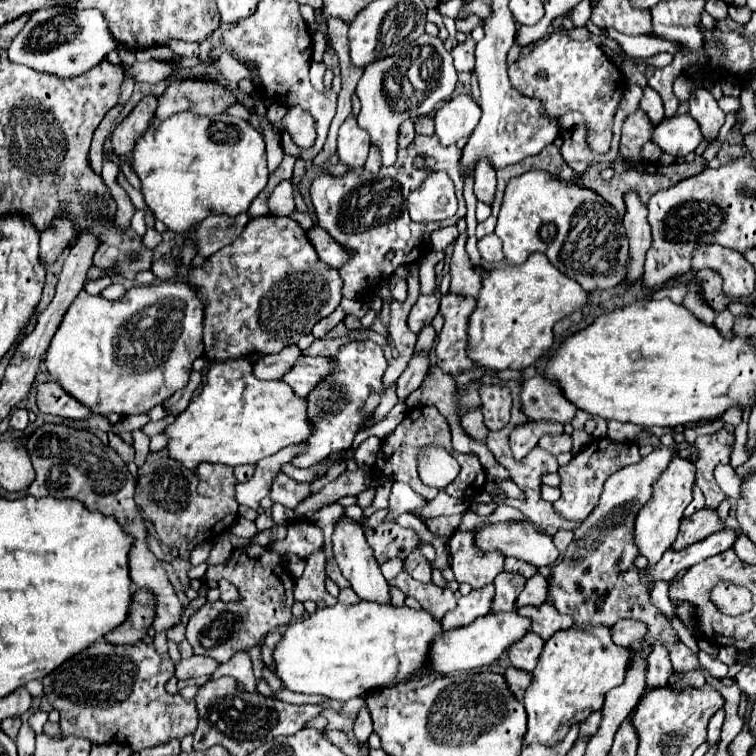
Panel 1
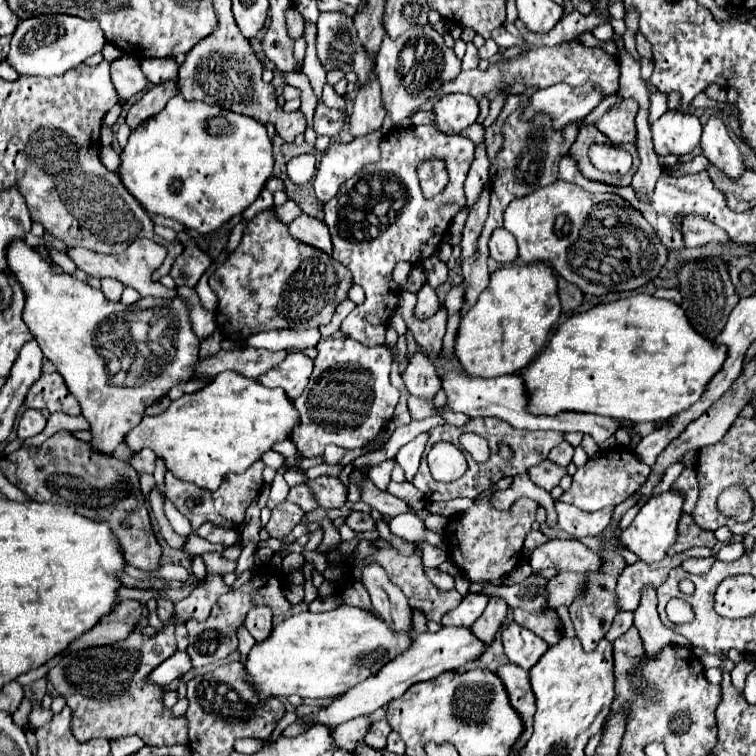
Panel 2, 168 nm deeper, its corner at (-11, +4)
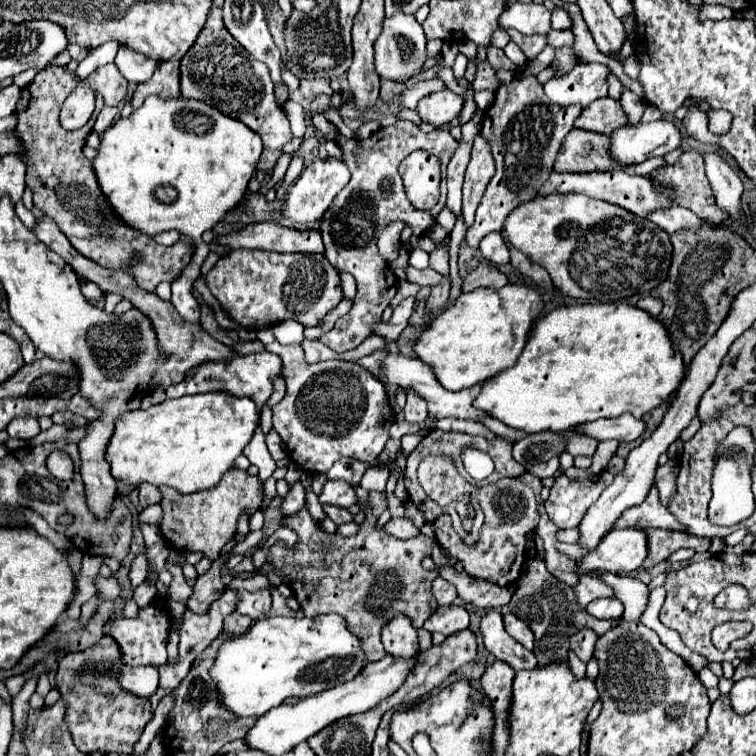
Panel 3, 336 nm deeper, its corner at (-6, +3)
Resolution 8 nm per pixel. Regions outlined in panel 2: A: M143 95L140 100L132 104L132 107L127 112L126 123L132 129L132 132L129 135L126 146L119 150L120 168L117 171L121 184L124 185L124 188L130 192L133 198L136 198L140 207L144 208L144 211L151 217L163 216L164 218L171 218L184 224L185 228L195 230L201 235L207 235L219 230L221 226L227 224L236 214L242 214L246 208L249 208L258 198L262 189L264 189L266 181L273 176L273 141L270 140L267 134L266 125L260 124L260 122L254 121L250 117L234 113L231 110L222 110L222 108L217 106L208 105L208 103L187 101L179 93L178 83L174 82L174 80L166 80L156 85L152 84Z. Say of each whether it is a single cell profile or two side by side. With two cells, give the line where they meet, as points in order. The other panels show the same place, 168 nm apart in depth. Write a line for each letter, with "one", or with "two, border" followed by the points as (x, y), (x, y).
A: two, border (179, 93), (176, 93), (160, 111), (144, 119), (132, 129)

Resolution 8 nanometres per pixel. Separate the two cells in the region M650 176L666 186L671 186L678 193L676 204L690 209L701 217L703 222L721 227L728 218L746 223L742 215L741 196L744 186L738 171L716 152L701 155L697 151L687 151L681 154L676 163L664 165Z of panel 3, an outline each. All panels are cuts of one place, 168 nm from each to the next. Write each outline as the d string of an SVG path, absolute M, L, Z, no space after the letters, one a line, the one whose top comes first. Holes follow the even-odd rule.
M687 151L681 154L676 163L672 165L664 165L657 169L650 176L660 183L664 183L666 186L671 186L678 193L678 200L676 204L683 206L686 209L690 209L695 215L701 217L703 222L709 223L712 226L721 227L728 218L730 218L727 211L719 208L716 204L715 196L710 187L709 179L706 176L706 170L704 166L703 156L697 151Z
M716 152L704 153L703 161L707 179L719 208L727 211L730 219L746 223L742 215L741 196L744 186L738 171Z

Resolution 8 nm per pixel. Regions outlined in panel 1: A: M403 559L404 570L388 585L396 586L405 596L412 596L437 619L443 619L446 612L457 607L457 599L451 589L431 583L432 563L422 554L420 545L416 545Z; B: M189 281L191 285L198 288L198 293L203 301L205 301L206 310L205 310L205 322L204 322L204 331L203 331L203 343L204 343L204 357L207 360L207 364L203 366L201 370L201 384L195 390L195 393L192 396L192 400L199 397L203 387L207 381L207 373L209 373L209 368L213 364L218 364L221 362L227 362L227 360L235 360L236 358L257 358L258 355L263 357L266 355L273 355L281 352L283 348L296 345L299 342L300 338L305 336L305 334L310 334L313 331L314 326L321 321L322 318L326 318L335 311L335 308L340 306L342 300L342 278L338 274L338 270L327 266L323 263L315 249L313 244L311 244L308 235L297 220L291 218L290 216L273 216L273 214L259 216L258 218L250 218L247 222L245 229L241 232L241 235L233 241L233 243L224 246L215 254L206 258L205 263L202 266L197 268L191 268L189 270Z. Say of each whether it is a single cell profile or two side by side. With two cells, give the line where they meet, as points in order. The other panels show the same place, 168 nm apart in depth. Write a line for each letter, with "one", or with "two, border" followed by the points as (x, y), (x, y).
A: two, border (404, 570), (421, 581), (430, 582)
B: one

